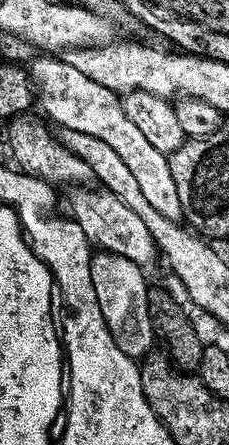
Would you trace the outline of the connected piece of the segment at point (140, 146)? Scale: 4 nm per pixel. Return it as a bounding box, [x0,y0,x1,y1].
[28,55,182,221]

